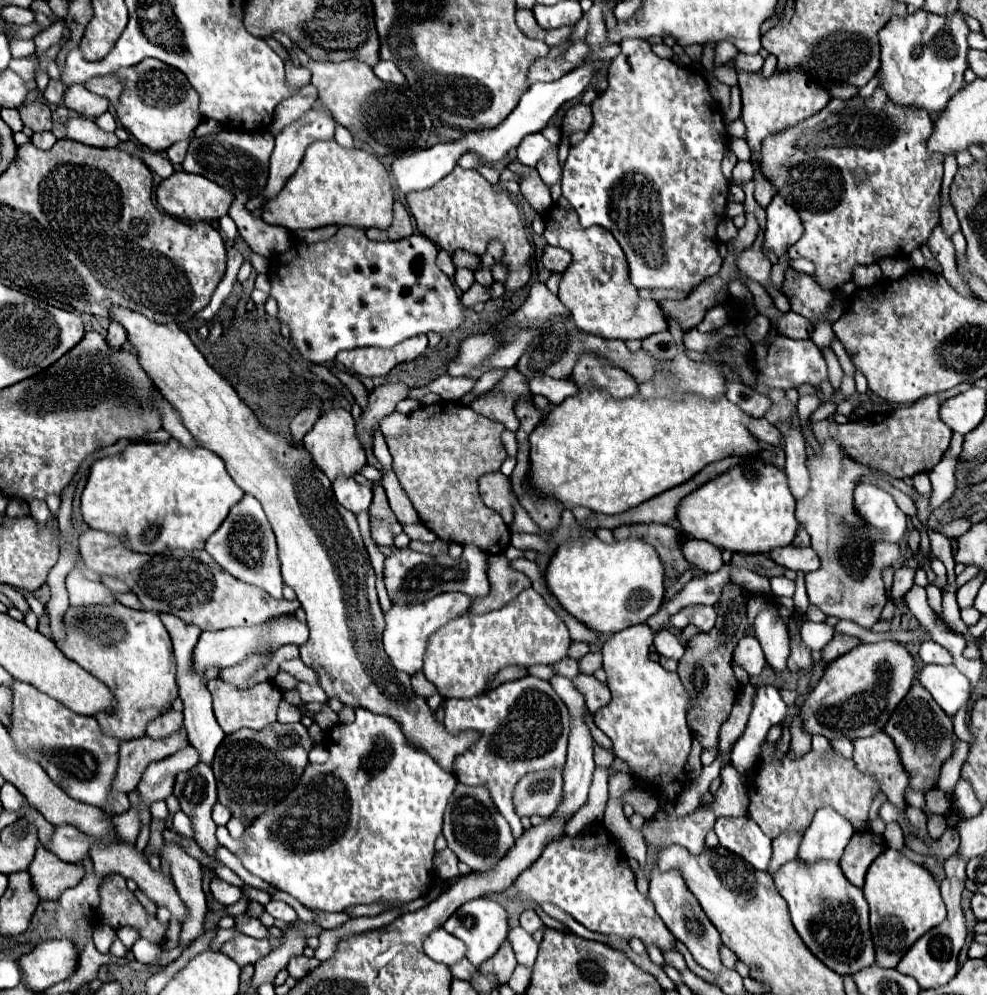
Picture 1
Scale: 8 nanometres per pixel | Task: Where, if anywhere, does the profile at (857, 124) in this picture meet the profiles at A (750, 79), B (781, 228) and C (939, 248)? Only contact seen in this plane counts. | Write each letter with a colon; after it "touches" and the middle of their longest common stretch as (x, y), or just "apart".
A: touches (790, 127)
B: touches (799, 217)
C: touches (930, 232)

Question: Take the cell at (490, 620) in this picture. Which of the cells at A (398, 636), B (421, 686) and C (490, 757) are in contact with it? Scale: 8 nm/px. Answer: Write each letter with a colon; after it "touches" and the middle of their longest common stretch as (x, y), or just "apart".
A: touches (434, 633)
B: touches (430, 681)
C: touches (467, 697)

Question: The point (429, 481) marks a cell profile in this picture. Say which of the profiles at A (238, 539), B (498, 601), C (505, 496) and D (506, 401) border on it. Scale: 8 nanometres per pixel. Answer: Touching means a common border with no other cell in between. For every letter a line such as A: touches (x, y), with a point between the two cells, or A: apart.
A: apart
B: touches (496, 554)
C: touches (482, 499)
D: touches (487, 417)

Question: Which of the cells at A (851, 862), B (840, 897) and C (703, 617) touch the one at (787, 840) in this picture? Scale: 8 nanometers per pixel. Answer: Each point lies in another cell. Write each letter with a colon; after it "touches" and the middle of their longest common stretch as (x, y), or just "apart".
A: apart
B: touches (783, 864)
C: apart

